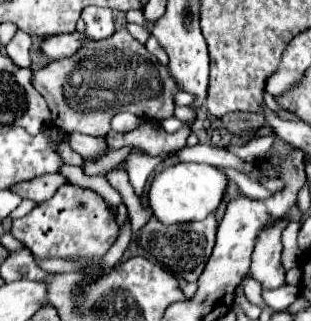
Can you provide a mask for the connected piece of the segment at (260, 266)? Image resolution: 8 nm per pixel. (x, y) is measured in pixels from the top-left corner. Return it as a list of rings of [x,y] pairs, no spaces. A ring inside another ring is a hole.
[[[278,221],[278,225],[264,229],[258,235],[252,253],[250,273],[262,285],[262,289],[278,289],[284,285],[284,267],[280,261],[280,253],[282,253],[280,231],[286,227],[286,223],[288,221]]]

